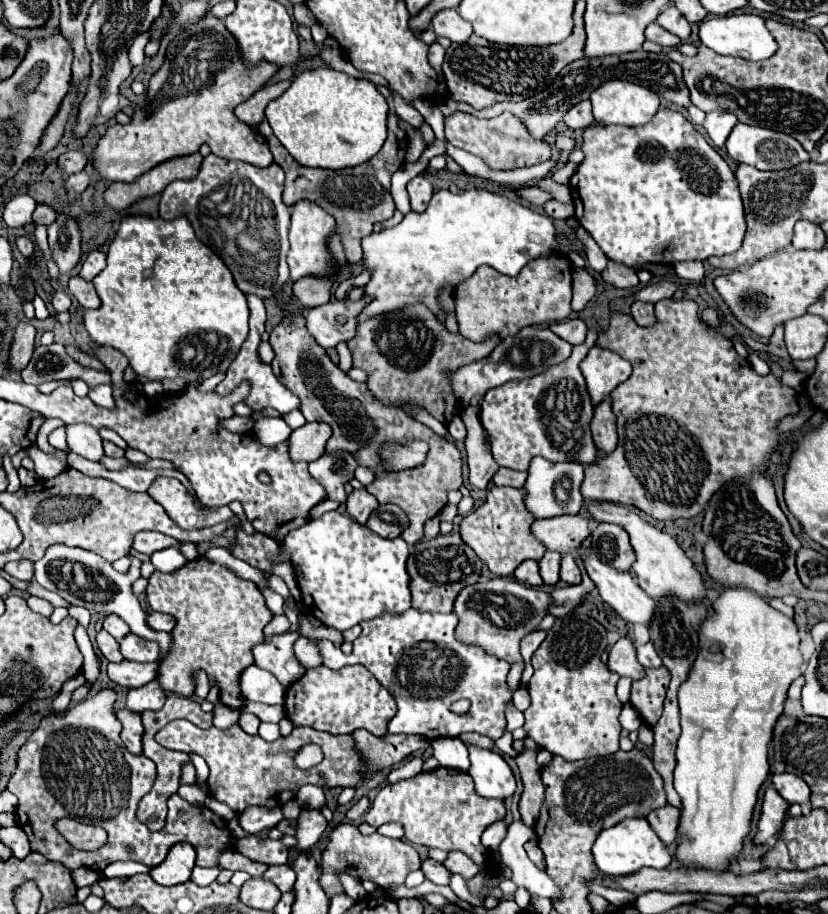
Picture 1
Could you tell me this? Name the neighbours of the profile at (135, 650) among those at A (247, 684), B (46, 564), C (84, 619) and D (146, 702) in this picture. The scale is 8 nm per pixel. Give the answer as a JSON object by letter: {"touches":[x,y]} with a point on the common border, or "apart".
{"A":"apart","B":{"touches":[149,640]},"C":"apart","D":"apart"}

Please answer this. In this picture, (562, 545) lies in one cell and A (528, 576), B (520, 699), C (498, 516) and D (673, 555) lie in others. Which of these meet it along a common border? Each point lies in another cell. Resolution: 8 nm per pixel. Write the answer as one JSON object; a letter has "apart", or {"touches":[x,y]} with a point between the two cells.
{"A":"apart","B":"apart","C":{"touches":[536,536]},"D":{"touches":[589,518]}}

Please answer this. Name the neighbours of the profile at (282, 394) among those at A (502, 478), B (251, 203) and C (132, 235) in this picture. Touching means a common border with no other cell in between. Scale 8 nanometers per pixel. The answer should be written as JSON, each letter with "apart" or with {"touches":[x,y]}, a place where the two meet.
{"A":"apart","B":{"touches":[255,295]},"C":{"touches":[246,334]}}

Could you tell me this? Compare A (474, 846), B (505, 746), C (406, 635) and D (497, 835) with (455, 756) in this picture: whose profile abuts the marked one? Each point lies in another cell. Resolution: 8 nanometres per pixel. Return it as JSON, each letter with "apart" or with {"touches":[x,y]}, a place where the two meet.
{"A":{"touches":[453,768]},"B":"apart","C":{"touches":[444,736]},"D":"apart"}

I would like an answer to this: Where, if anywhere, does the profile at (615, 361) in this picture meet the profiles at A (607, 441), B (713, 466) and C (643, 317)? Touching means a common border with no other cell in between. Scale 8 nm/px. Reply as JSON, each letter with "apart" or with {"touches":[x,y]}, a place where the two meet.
{"A":{"touches":[602,400]},"B":{"touches":[623,358]},"C":"apart"}

